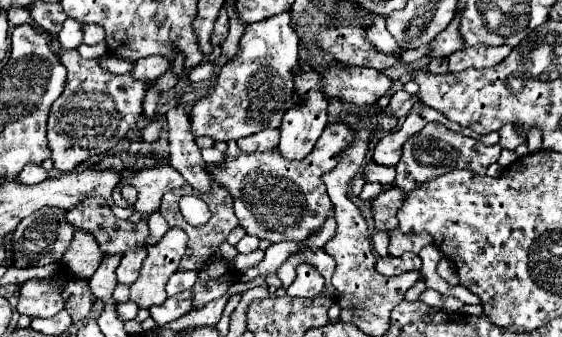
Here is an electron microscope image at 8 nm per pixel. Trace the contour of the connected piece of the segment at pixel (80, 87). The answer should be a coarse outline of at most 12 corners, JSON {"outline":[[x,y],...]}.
{"outline":[[62,50],[54,168],[106,154],[142,116],[146,82]]}

